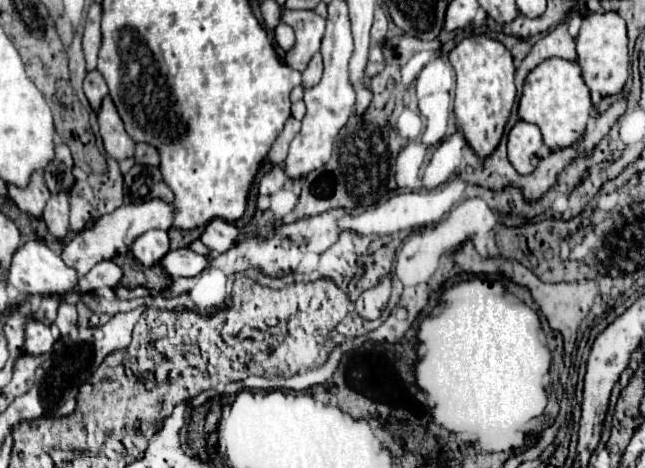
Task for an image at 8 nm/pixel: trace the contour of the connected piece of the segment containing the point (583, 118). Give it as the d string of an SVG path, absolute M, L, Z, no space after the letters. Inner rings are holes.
M547 59L527 75L523 97L519 101L519 117L527 123L539 125L543 133L543 141L549 149L569 147L581 139L587 129L587 121L593 109L591 91L583 81L579 63L571 63L565 59Z

